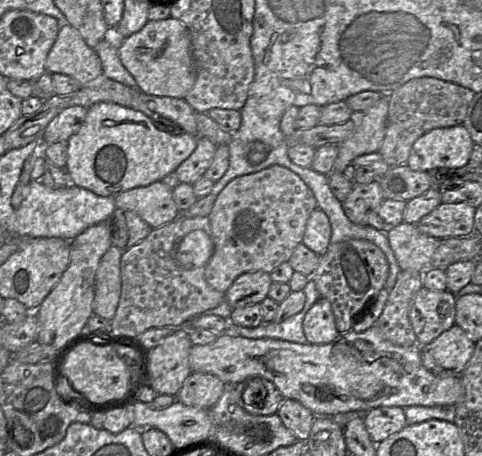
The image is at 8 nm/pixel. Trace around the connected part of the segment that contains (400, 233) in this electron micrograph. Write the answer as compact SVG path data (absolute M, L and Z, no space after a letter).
M402 222L387 233L389 245L401 270L414 269L425 272L429 269L429 261L439 247L441 239L429 236L419 230L416 224Z

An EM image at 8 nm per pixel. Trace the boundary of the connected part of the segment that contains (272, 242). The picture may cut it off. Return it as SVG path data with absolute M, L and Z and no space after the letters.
M275 164L256 173L234 178L219 193L209 215L214 253L205 269L207 283L226 293L241 274L255 271L271 273L277 266L289 261L295 248L303 243L307 221L317 207L312 190L299 175L287 167Z

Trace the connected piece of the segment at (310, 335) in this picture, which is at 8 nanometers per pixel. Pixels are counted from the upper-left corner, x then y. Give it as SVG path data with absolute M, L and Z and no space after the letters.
M321 297L308 310L303 320L303 330L310 344L327 344L340 335L331 304L326 298Z

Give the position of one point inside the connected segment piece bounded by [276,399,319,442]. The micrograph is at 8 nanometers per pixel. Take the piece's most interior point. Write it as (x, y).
(297, 418)

